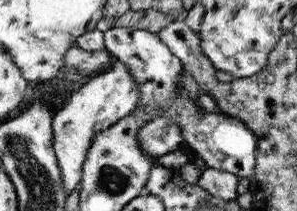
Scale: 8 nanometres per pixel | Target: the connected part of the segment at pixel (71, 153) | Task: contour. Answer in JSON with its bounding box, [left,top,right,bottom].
[54,61,141,195]

